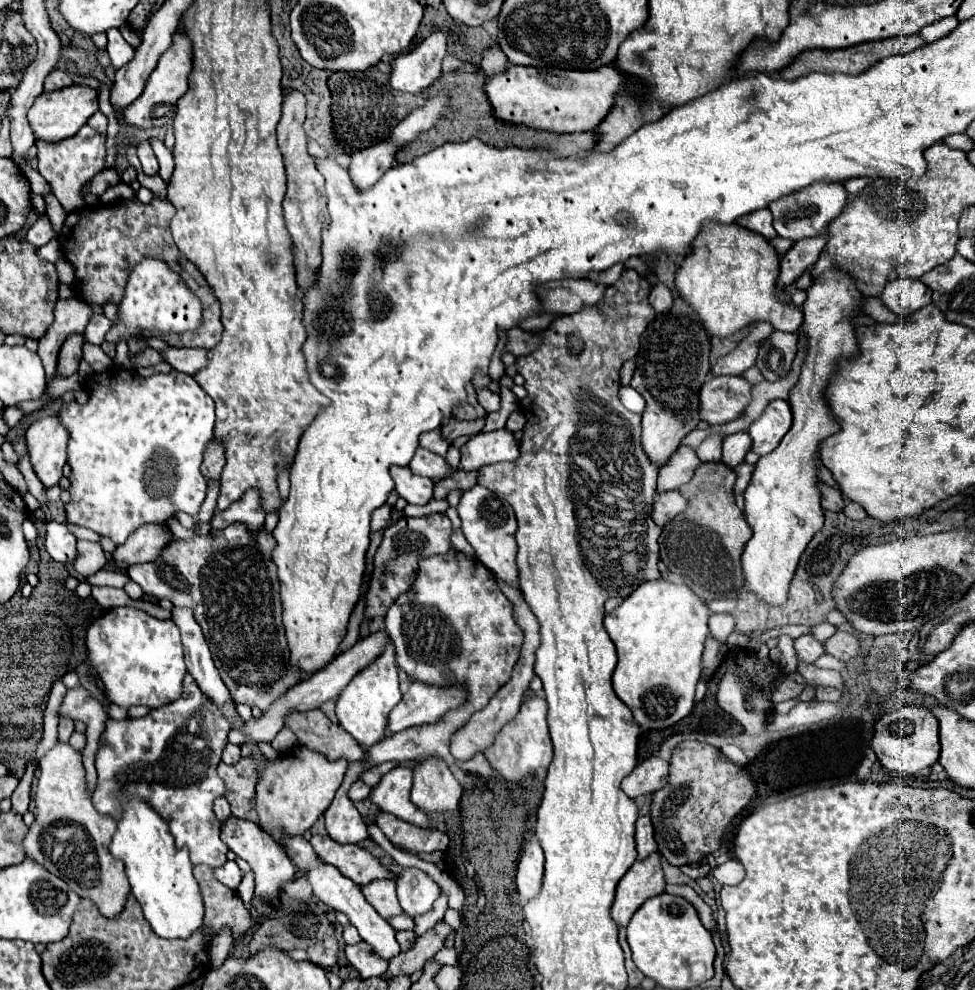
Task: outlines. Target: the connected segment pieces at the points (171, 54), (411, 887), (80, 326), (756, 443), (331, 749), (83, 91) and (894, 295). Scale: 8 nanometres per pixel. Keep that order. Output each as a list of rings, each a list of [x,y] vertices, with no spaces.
[[[176,33],[174,41],[172,41],[172,47],[162,53],[156,69],[148,77],[144,93],[128,109],[124,109],[124,113],[122,113],[124,121],[130,127],[138,127],[138,129],[172,125],[176,103],[188,91],[188,73],[190,73],[190,69],[192,69],[192,43],[190,43],[190,39],[186,39],[184,33]]]
[[[402,869],[398,873],[398,901],[410,915],[424,915],[440,895],[440,887],[420,869]]]
[[[78,297],[70,299],[58,299],[56,311],[54,311],[54,323],[48,327],[46,335],[38,341],[38,355],[44,363],[44,369],[48,377],[56,375],[56,361],[58,361],[58,351],[62,343],[66,341],[68,335],[74,333],[84,333],[90,317],[92,317],[92,307],[88,303],[82,303]]]
[[[776,399],[766,407],[766,411],[750,425],[750,437],[752,437],[752,451],[758,455],[766,455],[774,451],[782,437],[790,431],[792,425],[792,409],[788,401]]]
[[[320,709],[308,713],[290,713],[286,717],[286,725],[296,733],[298,741],[312,751],[326,755],[330,761],[346,759],[346,761],[362,761],[364,749],[350,737],[342,725],[334,725]]]
[[[72,85],[72,87],[64,87],[58,89],[54,93],[42,93],[34,107],[28,113],[28,121],[34,129],[36,139],[42,141],[62,141],[68,139],[70,135],[78,133],[78,129],[82,125],[86,125],[86,121],[98,111],[98,91],[88,87],[88,85]]]
[[[896,279],[884,287],[882,301],[898,315],[912,315],[932,301],[932,291],[918,279]]]

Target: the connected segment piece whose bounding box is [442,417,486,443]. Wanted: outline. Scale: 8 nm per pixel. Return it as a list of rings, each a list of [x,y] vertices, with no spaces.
[[[450,417],[450,419],[446,419],[446,423],[442,423],[442,435],[452,443],[460,435],[476,435],[476,433],[480,433],[484,423],[486,423],[486,419],[458,421],[456,417]]]

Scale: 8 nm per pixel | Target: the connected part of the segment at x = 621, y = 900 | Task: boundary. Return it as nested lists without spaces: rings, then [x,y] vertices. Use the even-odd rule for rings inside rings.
[[[658,853],[644,861],[636,861],[618,883],[616,899],[612,905],[614,923],[618,927],[626,927],[646,899],[664,893],[664,885],[666,881]]]

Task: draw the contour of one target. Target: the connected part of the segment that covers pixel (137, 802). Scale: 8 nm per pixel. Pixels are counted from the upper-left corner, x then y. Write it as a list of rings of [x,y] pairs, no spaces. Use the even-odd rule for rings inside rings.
[[[118,795],[122,799],[122,817],[118,821],[118,829],[112,837],[110,843],[110,853],[118,859],[124,861],[126,865],[126,875],[130,879],[132,895],[138,899],[138,903],[144,909],[146,921],[152,925],[152,929],[164,937],[164,939],[188,939],[194,931],[198,931],[204,923],[204,903],[202,903],[202,893],[198,887],[198,881],[194,879],[192,873],[192,863],[188,857],[186,847],[176,849],[174,837],[170,835],[170,829],[164,819],[156,815],[156,811],[142,799],[130,799],[126,795]]]

